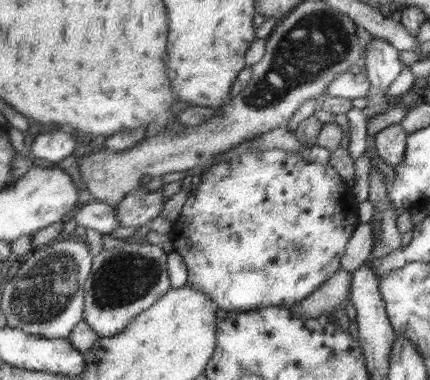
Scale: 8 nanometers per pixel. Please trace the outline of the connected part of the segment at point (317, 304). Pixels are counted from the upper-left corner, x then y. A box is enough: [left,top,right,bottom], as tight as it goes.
[291,268,352,319]

